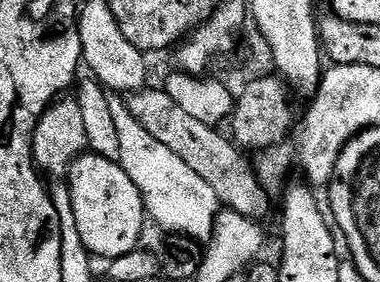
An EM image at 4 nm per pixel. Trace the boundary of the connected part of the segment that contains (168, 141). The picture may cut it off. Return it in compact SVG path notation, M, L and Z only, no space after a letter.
M144 88L130 95L127 100L128 110L136 122L151 136L156 137L161 144L171 148L185 164L192 168L197 176L211 188L226 209L237 211L255 221L264 221L264 217L271 210L270 193L259 182L251 160L241 156L242 151L230 138L226 138L216 127L210 127L200 120L195 120L186 113L167 93L162 90Z

